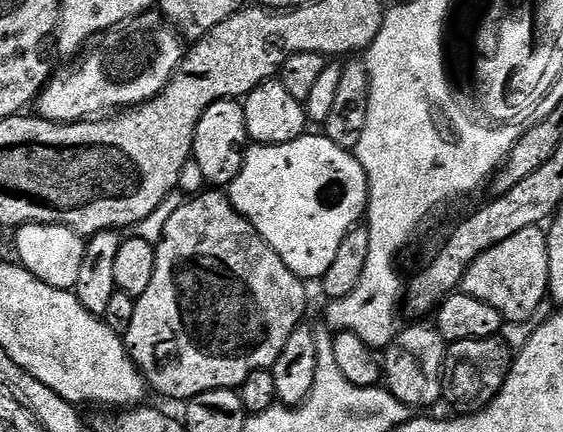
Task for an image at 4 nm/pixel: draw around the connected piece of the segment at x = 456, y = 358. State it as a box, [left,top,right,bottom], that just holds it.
[443,339,515,413]

